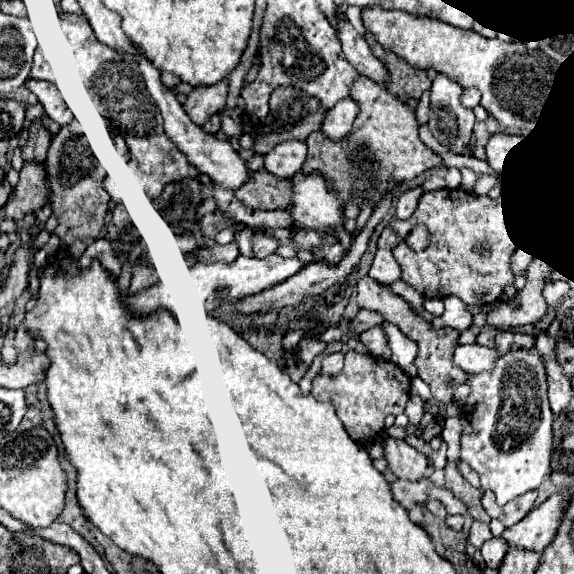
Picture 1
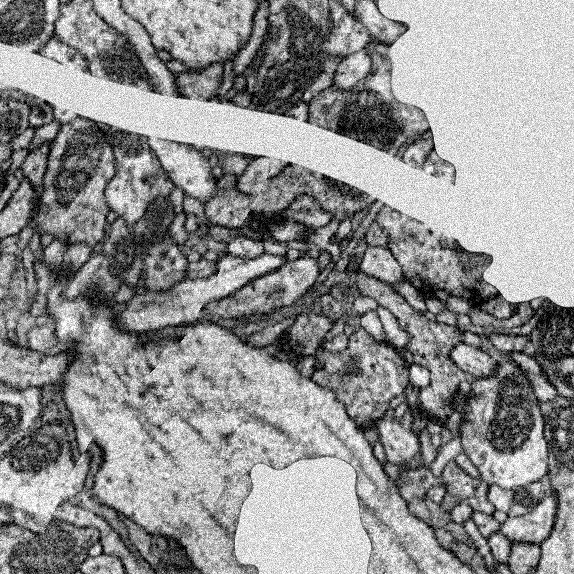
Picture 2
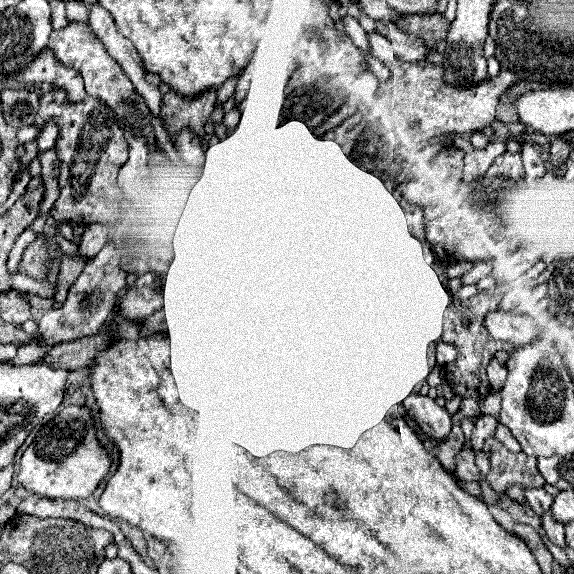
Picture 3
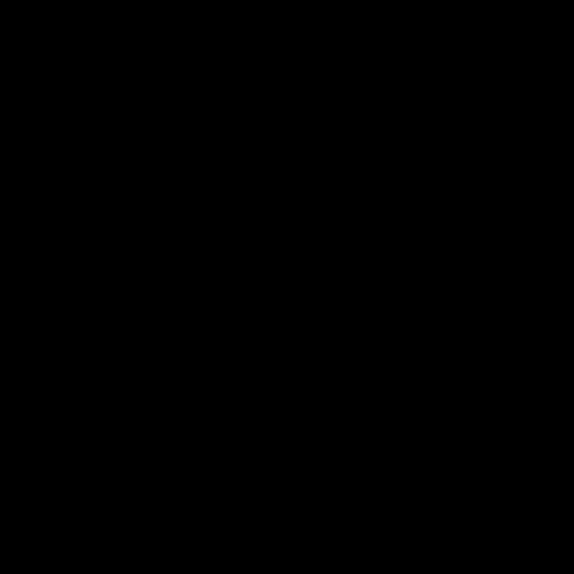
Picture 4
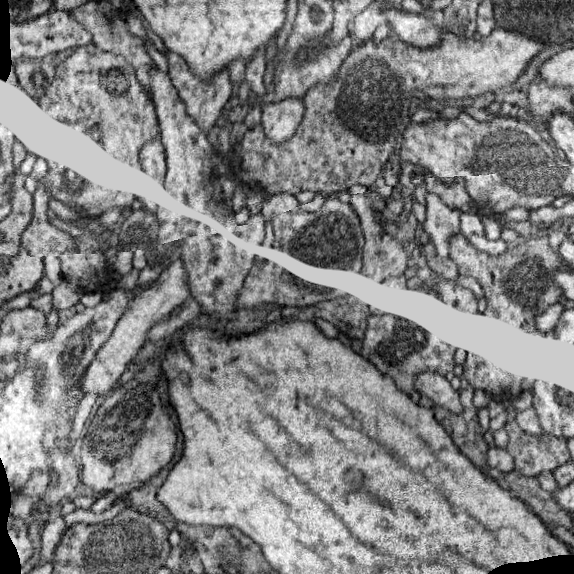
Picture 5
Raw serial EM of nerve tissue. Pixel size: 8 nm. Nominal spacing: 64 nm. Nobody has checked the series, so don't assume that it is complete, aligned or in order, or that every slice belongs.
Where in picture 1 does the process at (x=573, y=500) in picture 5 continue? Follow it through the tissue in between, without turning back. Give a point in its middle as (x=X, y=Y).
(x=541, y=526)

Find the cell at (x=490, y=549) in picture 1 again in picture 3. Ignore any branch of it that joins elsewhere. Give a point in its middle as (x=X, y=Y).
(x=555, y=533)

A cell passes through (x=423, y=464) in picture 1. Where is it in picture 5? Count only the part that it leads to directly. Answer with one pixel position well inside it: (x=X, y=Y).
(x=436, y=386)

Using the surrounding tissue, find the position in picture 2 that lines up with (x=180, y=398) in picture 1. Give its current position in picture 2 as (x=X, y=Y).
(x=198, y=385)

